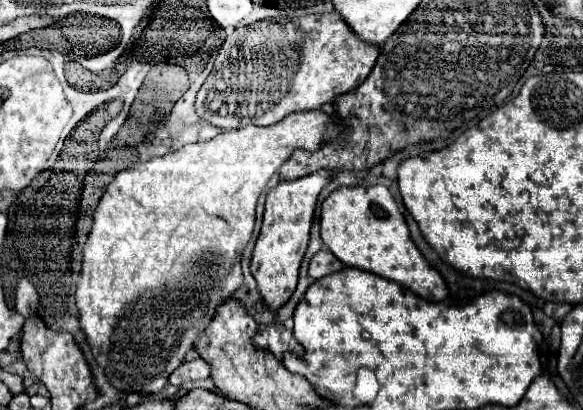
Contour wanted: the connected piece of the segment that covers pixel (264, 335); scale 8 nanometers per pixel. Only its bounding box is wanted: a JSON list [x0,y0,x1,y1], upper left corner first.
[254,325,302,361]

